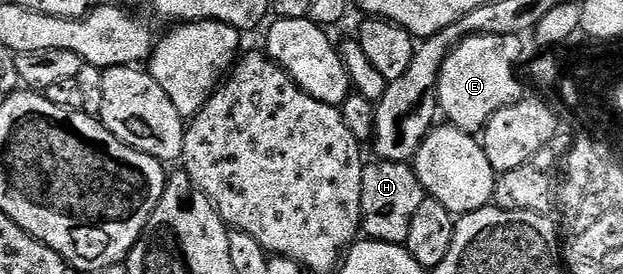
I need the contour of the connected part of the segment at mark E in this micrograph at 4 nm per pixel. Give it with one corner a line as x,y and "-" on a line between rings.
470,36
447,55
435,93
439,96
439,112
447,115
452,129
482,133
497,110
505,110
505,106
524,99
524,81
515,77
515,63
523,56
523,42
517,36

